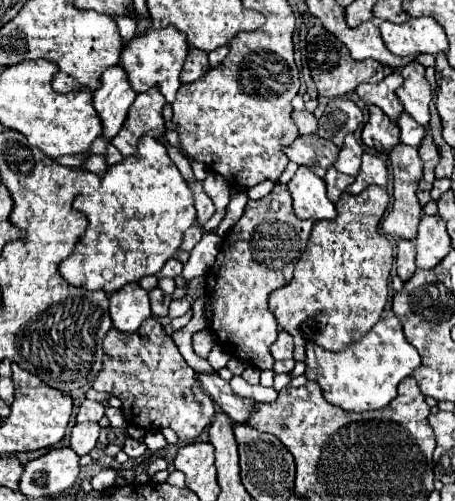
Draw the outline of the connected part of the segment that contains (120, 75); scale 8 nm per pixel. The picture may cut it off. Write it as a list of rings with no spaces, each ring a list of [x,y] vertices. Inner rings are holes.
[[[120,65],[110,67],[102,75],[102,85],[92,93],[94,109],[98,111],[104,127],[104,137],[114,137],[128,113],[128,107],[134,103],[136,93],[130,87],[128,75]]]

